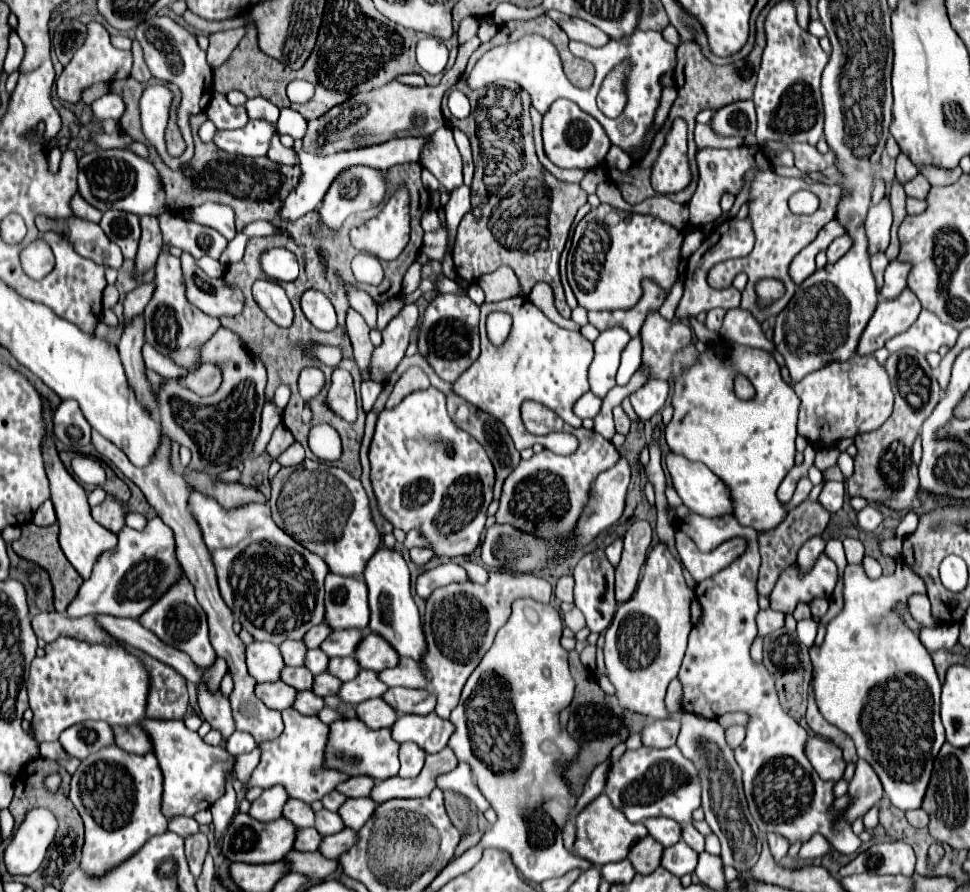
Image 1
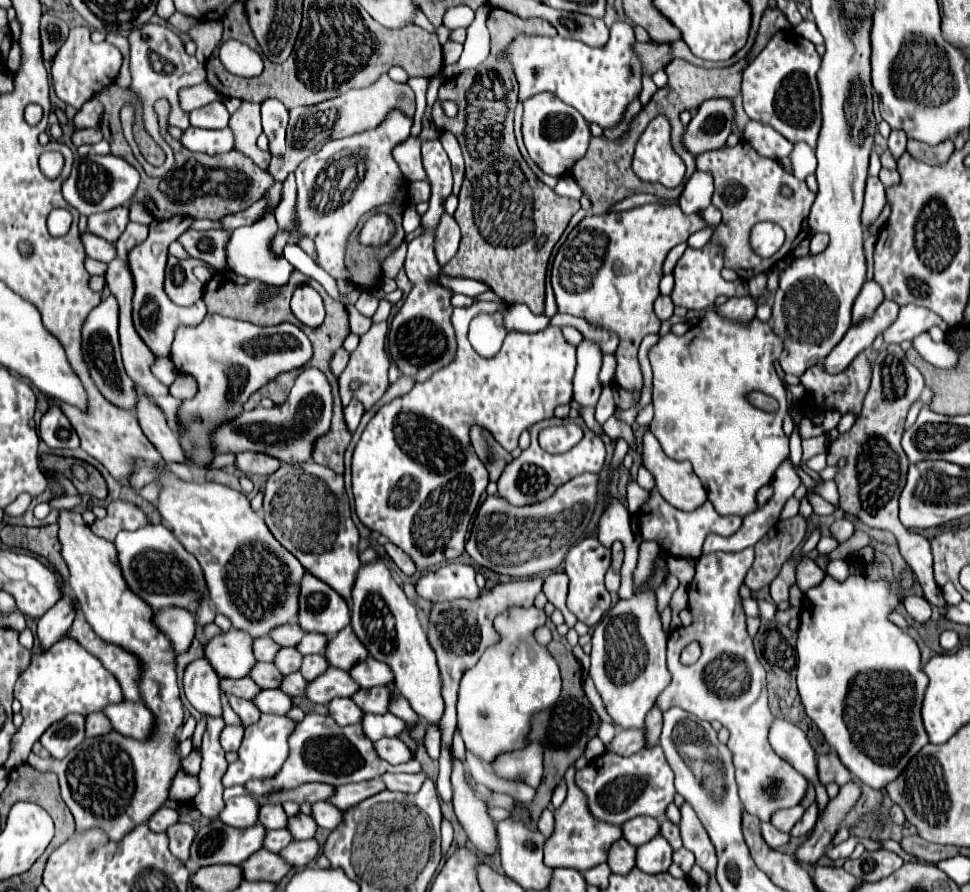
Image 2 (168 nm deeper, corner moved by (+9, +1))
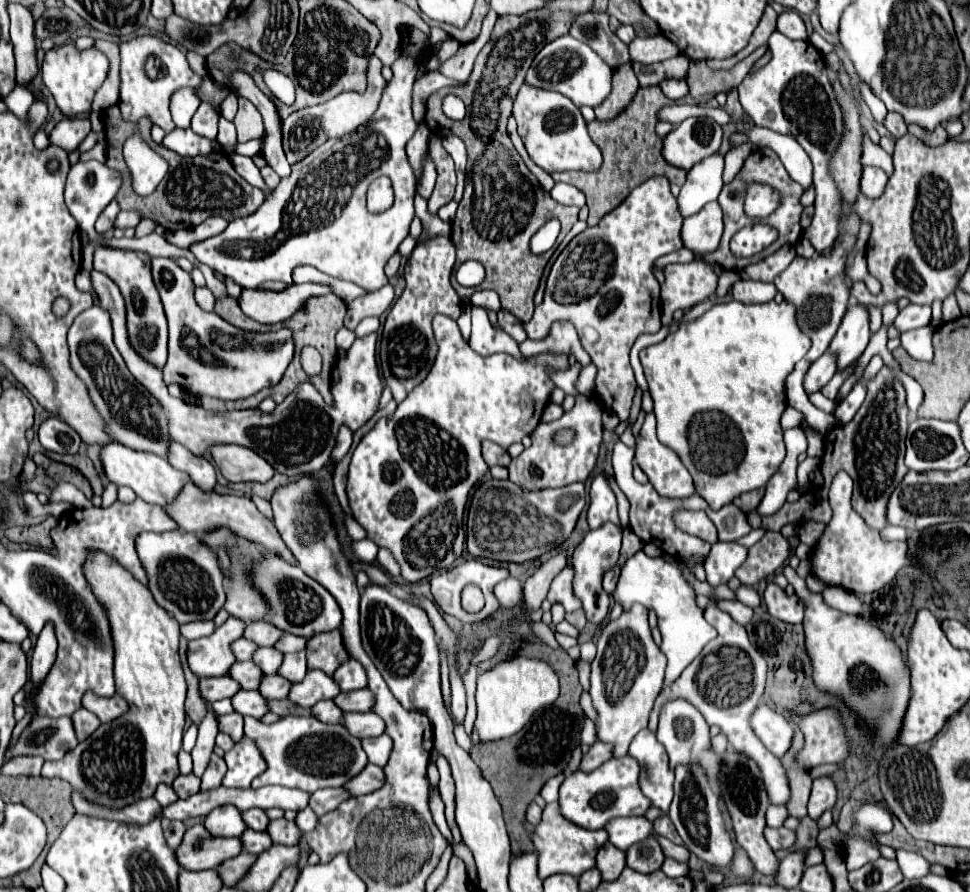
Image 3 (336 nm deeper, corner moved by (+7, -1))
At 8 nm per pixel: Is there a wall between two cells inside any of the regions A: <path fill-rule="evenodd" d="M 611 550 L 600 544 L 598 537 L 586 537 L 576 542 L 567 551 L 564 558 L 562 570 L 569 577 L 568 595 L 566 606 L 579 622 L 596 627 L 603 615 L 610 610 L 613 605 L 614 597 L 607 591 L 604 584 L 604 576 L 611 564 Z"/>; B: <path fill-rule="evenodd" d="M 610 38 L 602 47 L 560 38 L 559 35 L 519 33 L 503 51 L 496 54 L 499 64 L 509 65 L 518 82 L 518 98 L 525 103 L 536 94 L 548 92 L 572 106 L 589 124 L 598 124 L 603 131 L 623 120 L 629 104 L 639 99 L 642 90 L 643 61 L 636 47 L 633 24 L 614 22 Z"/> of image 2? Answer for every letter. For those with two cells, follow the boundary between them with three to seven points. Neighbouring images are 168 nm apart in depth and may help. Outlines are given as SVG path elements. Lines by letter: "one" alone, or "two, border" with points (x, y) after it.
A: one
B: one

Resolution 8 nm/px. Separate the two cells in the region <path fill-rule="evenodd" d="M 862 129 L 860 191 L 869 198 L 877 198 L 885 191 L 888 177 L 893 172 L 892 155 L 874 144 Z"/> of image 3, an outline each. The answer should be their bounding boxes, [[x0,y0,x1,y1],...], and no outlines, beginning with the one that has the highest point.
[[861,127,893,176],[860,165,889,198]]

